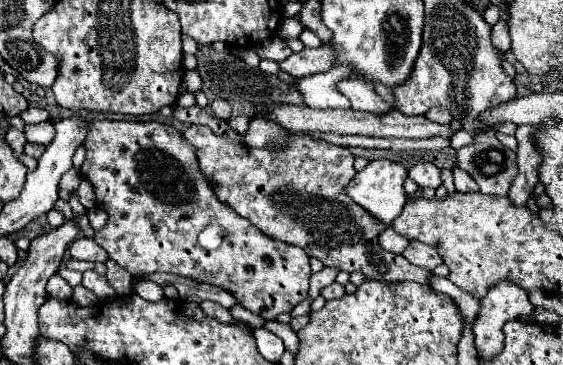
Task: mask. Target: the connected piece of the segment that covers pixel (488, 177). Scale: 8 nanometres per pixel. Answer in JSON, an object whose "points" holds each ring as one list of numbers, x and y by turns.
{"points":[[483,132,473,144,457,150,457,166,465,170,483,194,505,196,517,174,515,152,505,148,493,132]]}

